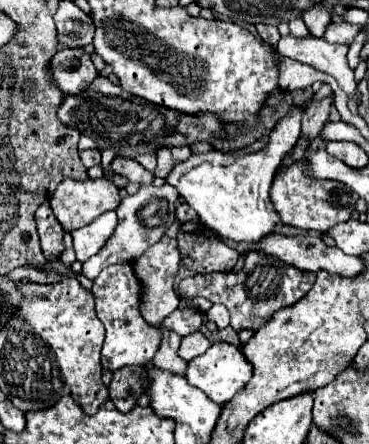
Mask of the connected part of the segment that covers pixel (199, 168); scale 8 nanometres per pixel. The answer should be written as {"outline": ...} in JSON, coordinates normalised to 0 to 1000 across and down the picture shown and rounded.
{"outline":[[[786,248],[737,293],[726,329],[694,347],[656,356],[629,356],[596,338],[520,347],[515,360],[482,369],[450,405],[455,414],[472,414],[488,441],[537,477],[542,500],[575,514],[585,527],[634,545],[694,550],[699,541],[748,527],[748,509],[759,505],[759,486],[743,477],[732,450],[732,423],[775,342],[791,338],[813,311],[813,266],[818,252]]]}

